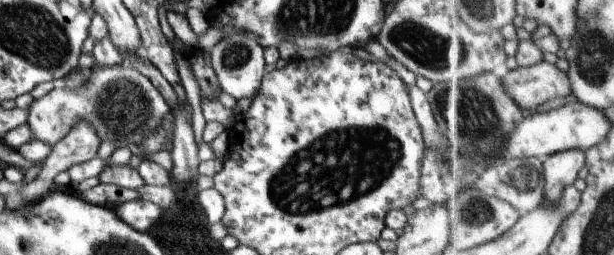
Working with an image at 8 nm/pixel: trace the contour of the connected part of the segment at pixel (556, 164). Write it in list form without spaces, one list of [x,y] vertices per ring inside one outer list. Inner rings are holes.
[[[567,150],[544,159],[547,178],[546,201],[560,201],[567,186],[574,186],[580,177],[580,171],[586,167],[585,150]]]

